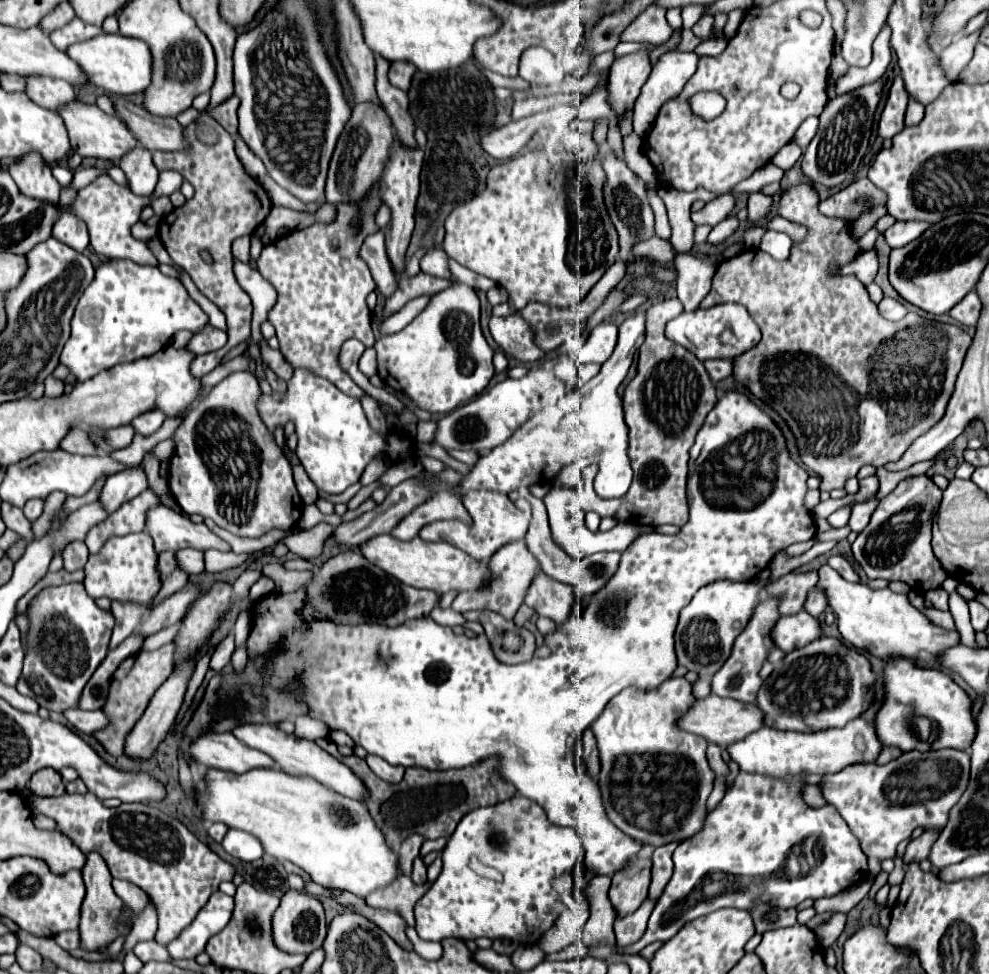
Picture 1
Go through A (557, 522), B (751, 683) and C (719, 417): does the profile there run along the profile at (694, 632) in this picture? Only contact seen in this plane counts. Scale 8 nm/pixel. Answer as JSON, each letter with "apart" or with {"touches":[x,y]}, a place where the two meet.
{"A":"apart","B":{"touches":[734,639]},"C":{"touches":[690,601]}}

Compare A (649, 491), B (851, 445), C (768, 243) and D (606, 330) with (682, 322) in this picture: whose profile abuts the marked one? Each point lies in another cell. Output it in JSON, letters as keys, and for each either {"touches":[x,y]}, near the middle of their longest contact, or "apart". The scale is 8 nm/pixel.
{"A":{"touches":[677,341]},"B":{"touches":[750,315]},"C":"apart","D":"apart"}

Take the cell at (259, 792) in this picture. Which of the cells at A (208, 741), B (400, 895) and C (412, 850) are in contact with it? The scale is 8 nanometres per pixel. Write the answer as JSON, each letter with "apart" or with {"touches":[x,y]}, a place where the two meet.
{"A":{"touches":[245,771]},"B":{"touches":[383,887]},"C":{"touches":[401,861]}}

